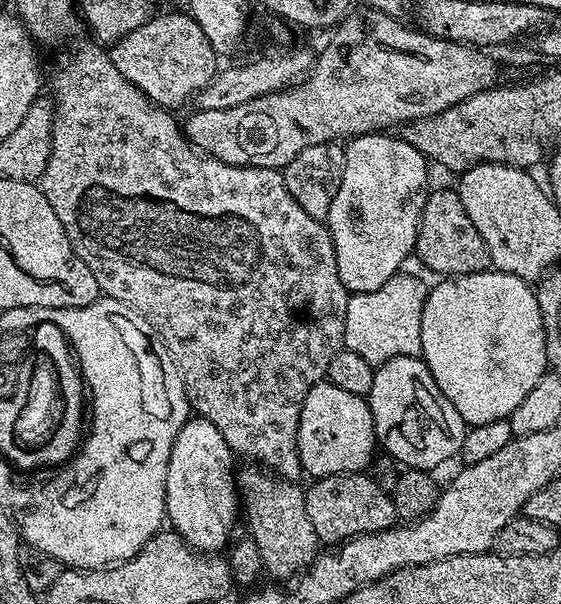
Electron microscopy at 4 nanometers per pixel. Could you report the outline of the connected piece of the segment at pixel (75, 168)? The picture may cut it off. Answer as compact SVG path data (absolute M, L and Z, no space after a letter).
M76 36L69 42L68 57L52 80L52 149L38 187L46 194L46 202L54 206L54 214L58 214L58 222L62 222L72 249L78 258L82 258L82 262L86 262L86 266L90 266L94 278L98 278L101 293L109 300L125 304L159 339L160 336L164 339L169 354L173 356L169 357L184 377L184 389L188 391L191 411L199 419L209 420L218 426L218 434L226 438L237 457L245 456L248 459L245 461L255 462L284 480L295 481L296 475L302 472L300 451L296 449L302 402L306 402L306 394L310 394L313 386L327 377L330 358L344 348L346 306L350 293L338 278L332 236L321 221L310 218L310 214L306 214L306 210L294 202L290 190L286 190L283 171L234 166L192 147L181 121L176 121L169 109L160 108L146 98L138 86L126 82L103 43L84 36Z

